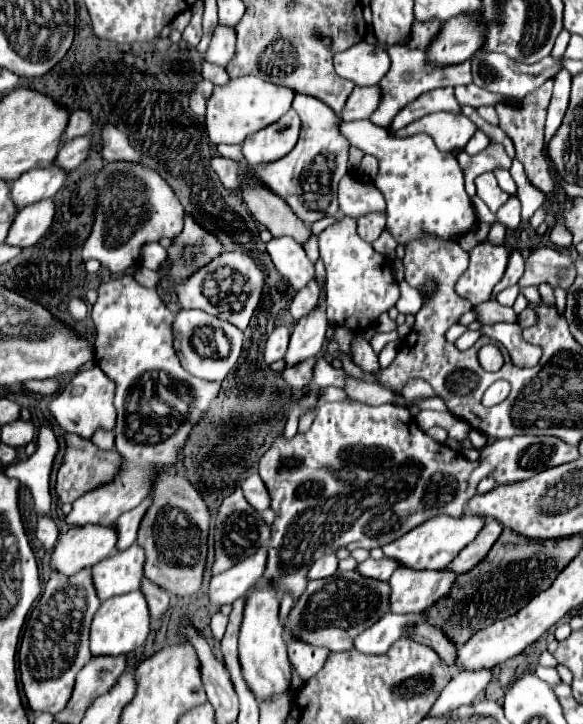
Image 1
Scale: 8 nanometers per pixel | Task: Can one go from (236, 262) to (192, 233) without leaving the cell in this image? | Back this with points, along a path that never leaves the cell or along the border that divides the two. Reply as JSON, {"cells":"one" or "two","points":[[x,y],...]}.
{"cells":"two","points":[[172,288],[176,280],[191,276],[197,269],[203,268],[203,265],[210,263],[215,257],[224,253]]}

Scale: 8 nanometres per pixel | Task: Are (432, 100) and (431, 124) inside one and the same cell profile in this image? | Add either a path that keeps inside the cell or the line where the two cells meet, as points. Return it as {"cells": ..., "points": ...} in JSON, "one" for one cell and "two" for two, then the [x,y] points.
{"cells":"two","points":[[399,134],[401,129],[408,127],[411,123],[418,121],[426,115],[440,111],[462,114]]}

